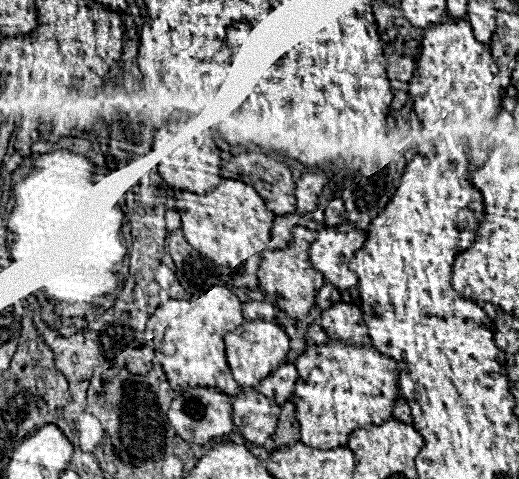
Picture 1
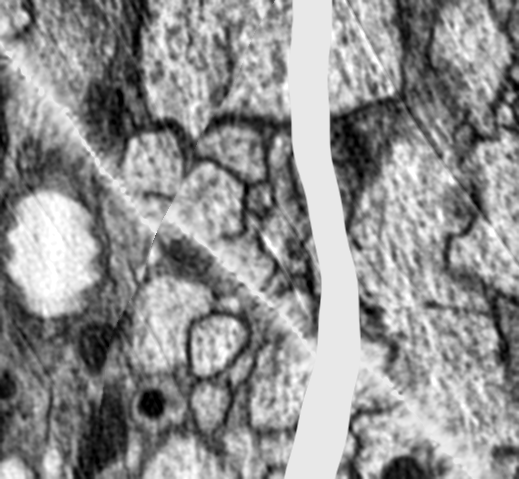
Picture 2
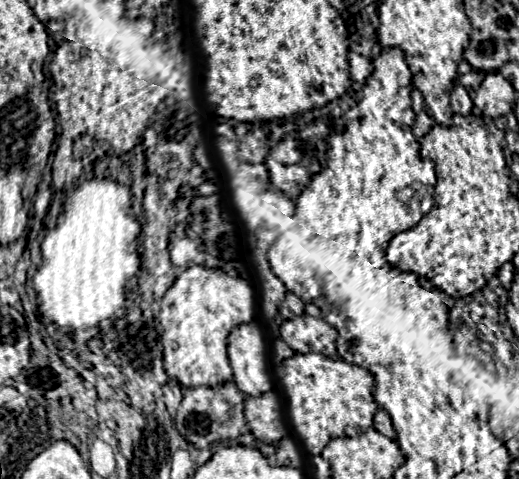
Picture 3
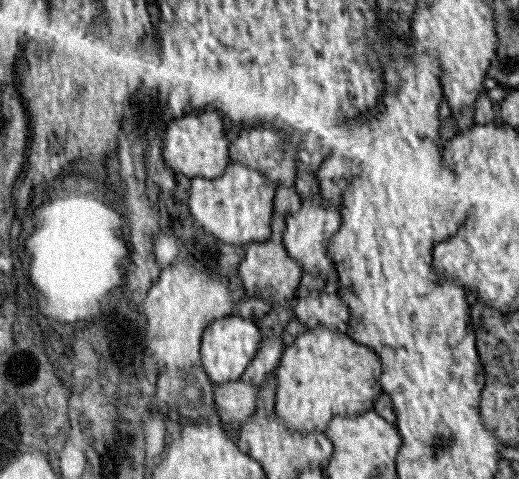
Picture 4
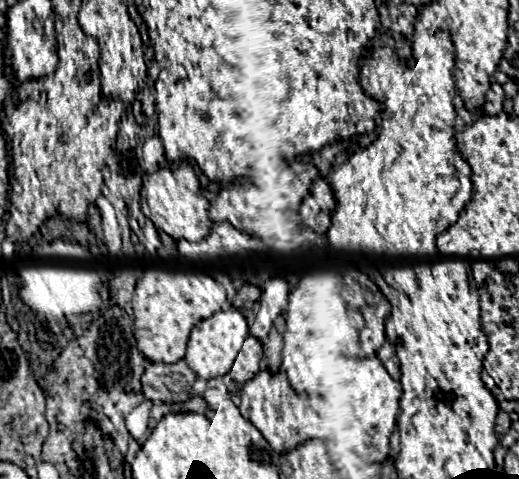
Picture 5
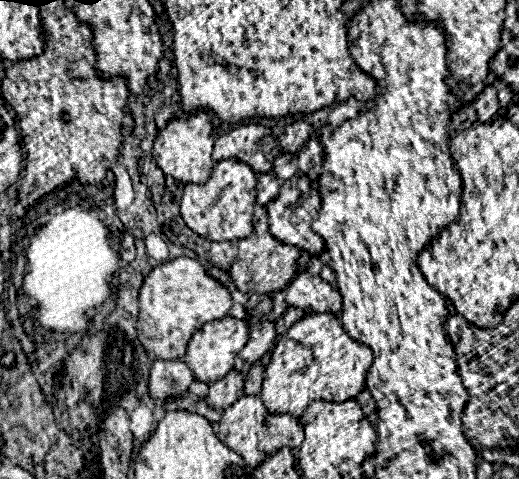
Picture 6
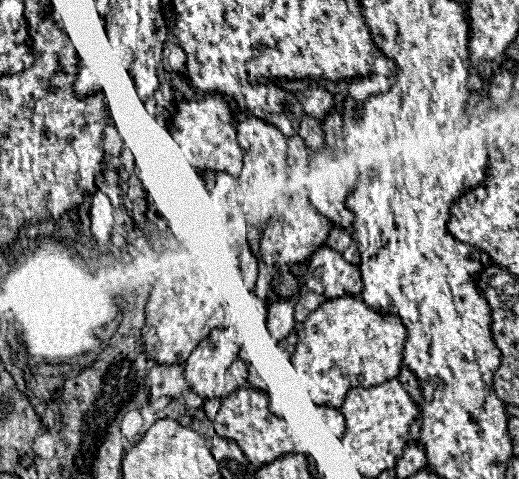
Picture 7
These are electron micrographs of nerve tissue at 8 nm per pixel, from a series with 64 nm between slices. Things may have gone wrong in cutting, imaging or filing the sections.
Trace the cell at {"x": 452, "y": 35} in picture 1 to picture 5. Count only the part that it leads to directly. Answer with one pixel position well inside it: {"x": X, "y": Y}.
{"x": 464, "y": 0}

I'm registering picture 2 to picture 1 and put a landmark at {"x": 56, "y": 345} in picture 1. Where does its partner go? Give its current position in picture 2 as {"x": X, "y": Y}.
{"x": 38, "y": 348}

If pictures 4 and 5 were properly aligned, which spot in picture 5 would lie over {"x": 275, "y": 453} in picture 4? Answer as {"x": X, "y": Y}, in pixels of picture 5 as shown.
{"x": 277, "y": 424}

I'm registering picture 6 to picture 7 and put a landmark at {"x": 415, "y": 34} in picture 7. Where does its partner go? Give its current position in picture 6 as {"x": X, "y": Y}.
{"x": 393, "y": 53}

